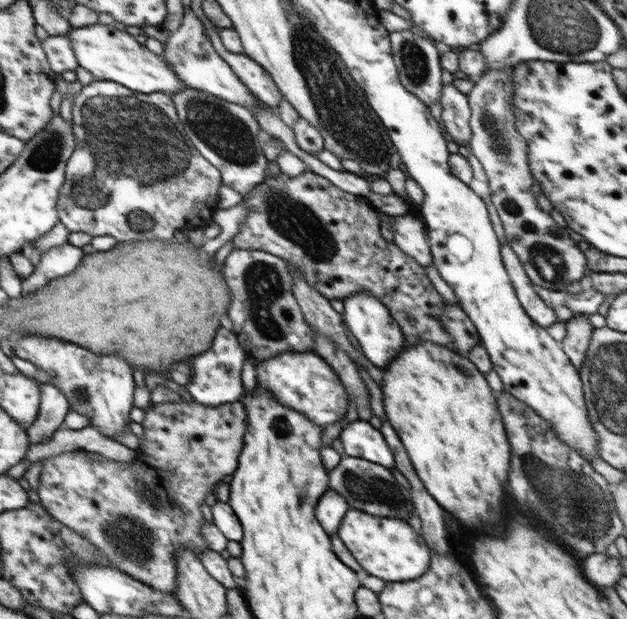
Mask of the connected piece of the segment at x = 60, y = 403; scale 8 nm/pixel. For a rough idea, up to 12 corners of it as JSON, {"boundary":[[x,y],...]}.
{"boundary":[[40,383],[37,419],[27,428],[31,443],[42,443],[63,426],[65,394]]}

